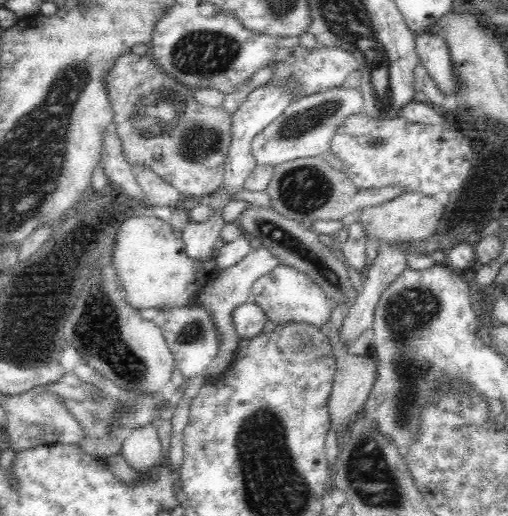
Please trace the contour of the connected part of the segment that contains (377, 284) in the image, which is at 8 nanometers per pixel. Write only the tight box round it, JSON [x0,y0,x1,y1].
[337,243,406,348]

